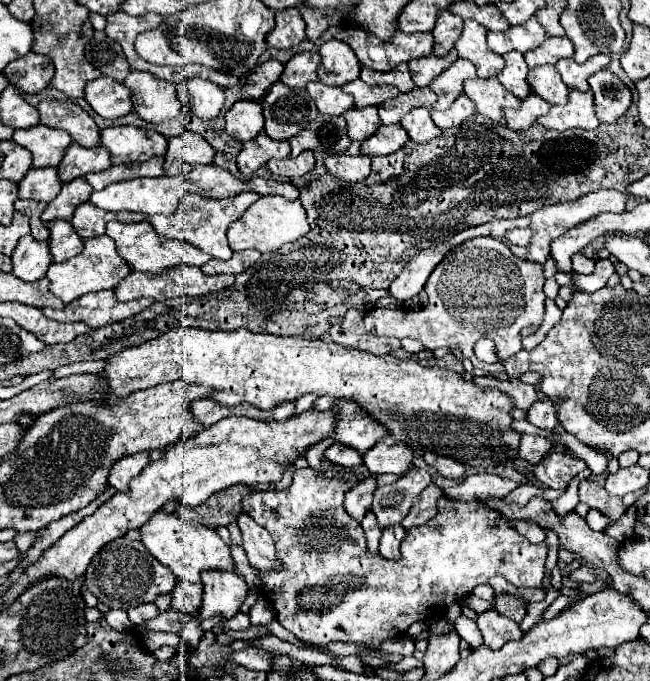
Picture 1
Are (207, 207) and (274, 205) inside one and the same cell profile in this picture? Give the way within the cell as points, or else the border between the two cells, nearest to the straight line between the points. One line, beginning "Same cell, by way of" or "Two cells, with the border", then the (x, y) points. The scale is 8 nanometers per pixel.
Two cells, with the border (233, 252), (227, 241), (228, 228), (232, 222), (235, 222), (242, 214), (245, 214), (248, 208), (254, 205), (261, 196)

